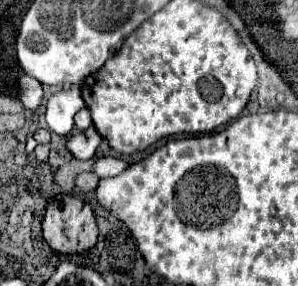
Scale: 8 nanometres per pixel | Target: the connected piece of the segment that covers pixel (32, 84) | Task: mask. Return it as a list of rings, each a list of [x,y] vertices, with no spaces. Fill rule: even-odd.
[[[21,75],[19,81],[21,81],[19,83],[19,99],[23,101],[25,109],[29,109],[29,111],[39,109],[41,99],[43,99],[43,87],[41,87],[41,83],[37,79],[29,77],[29,75]]]

